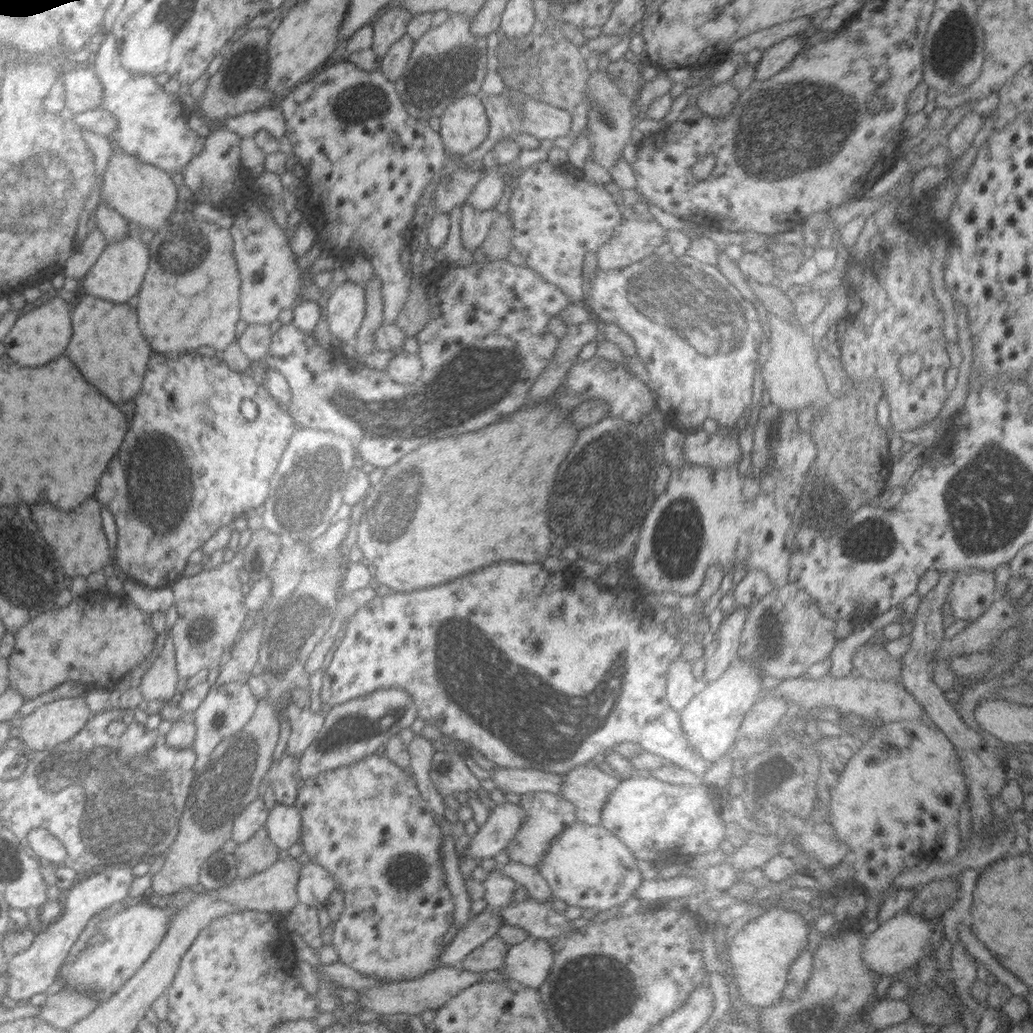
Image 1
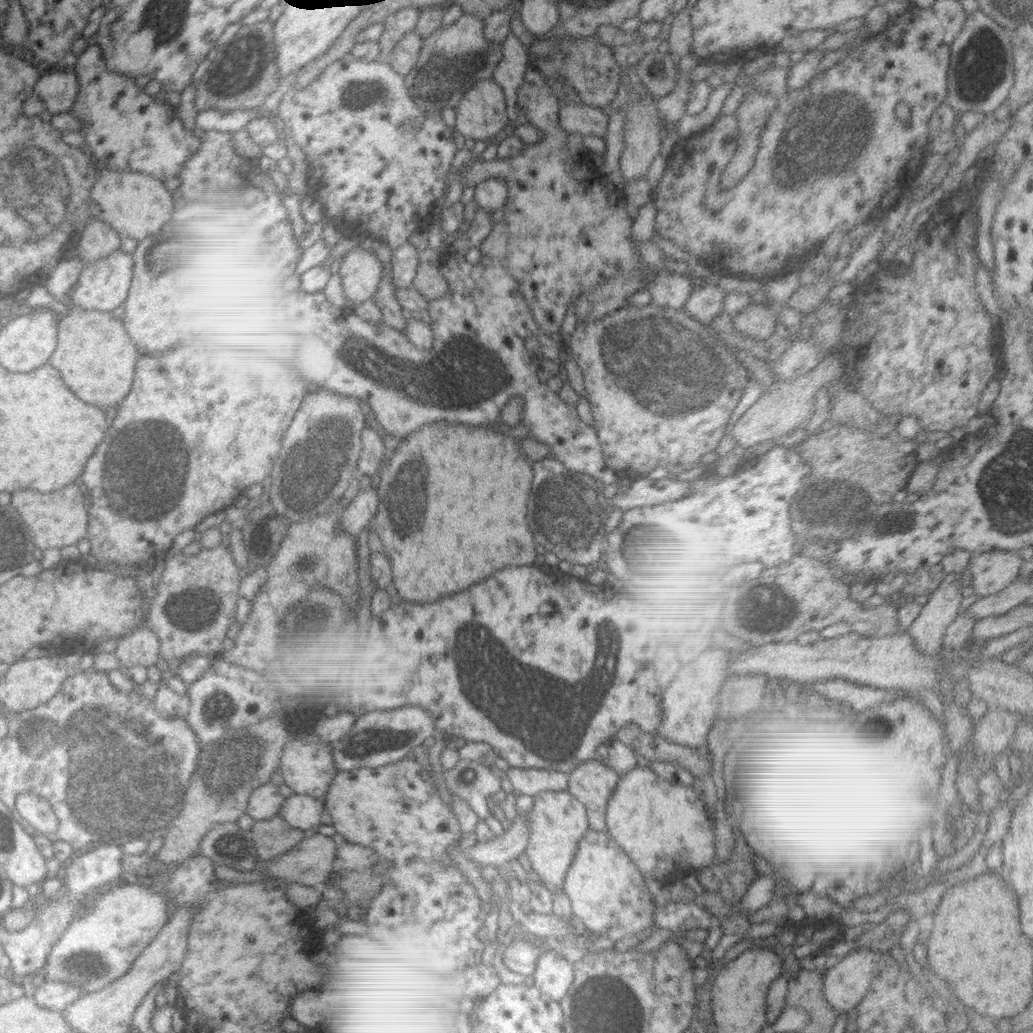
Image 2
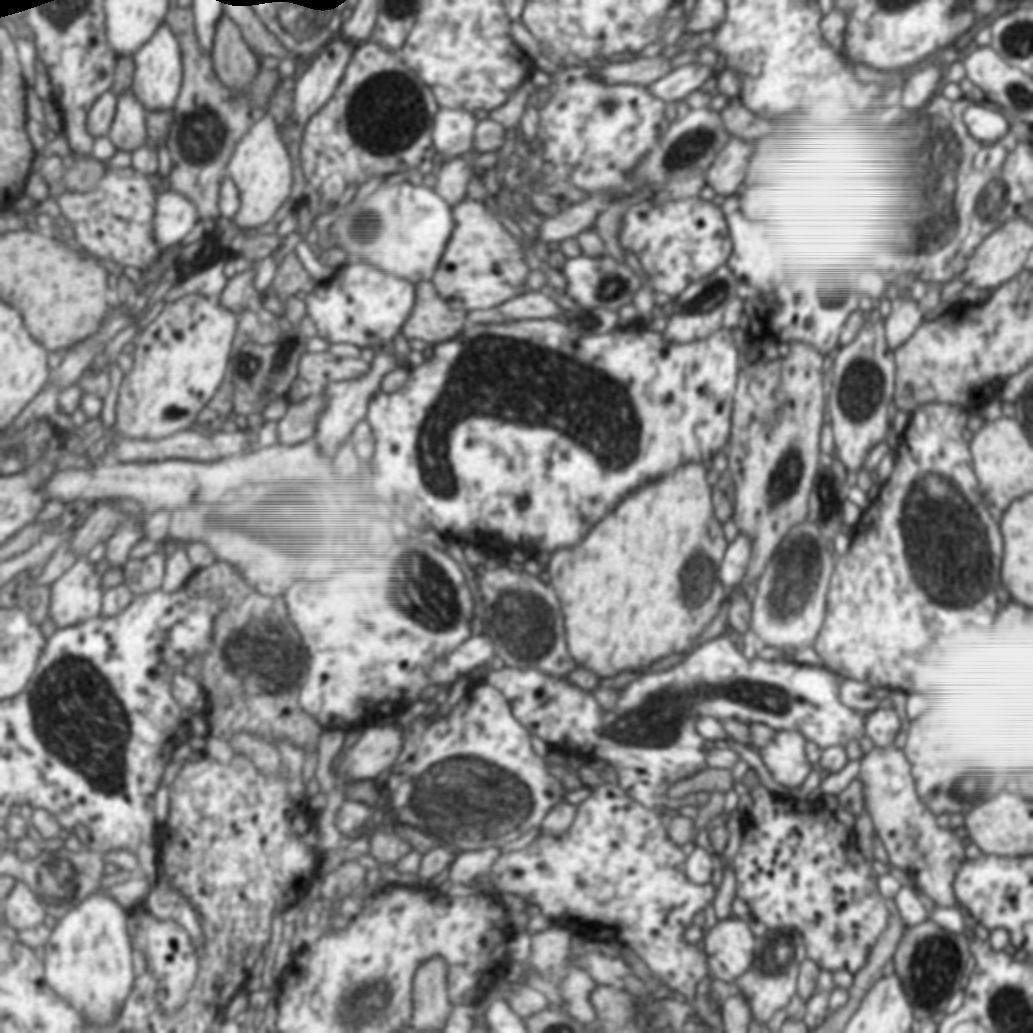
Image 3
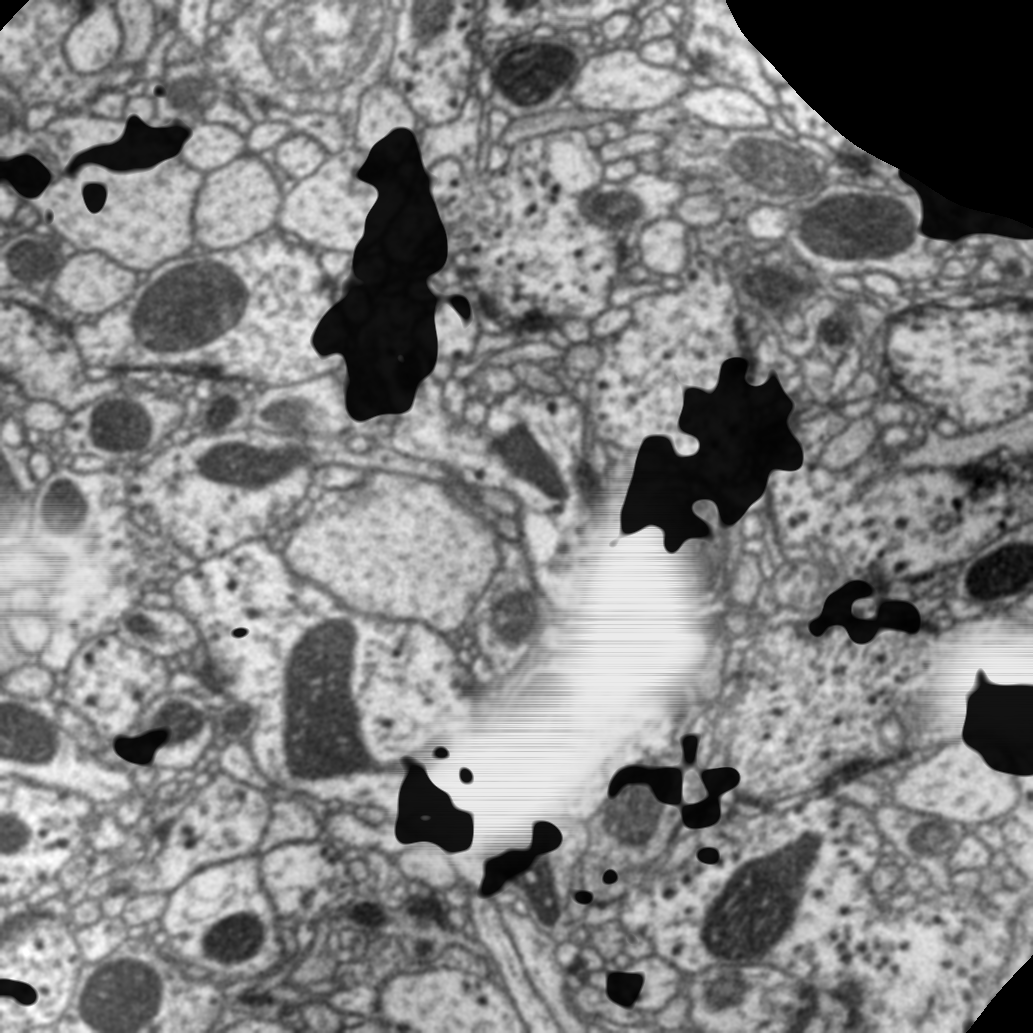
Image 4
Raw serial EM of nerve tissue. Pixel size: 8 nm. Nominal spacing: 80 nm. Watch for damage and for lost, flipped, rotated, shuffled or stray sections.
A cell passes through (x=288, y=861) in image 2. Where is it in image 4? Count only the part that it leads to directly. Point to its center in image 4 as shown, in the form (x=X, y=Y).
(x=29, y=680)

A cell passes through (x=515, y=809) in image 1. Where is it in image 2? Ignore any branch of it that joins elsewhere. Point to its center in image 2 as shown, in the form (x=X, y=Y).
(x=499, y=853)

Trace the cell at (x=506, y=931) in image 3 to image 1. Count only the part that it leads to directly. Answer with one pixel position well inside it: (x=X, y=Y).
(x=803, y=142)

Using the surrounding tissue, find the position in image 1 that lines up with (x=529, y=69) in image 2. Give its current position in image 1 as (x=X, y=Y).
(x=508, y=76)

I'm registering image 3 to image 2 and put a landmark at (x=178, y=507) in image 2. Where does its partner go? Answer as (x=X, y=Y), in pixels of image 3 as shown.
(x=902, y=508)

